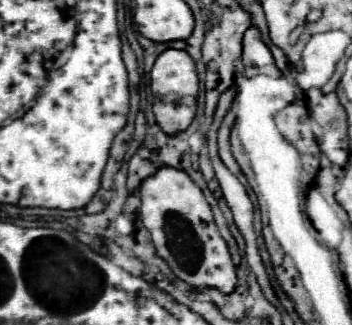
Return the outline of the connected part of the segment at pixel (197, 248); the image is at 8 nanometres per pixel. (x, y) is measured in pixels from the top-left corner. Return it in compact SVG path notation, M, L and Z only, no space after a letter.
M160 167L140 185L140 219L150 231L158 255L172 267L174 275L192 287L216 287L222 293L232 293L236 287L236 269L222 239L212 211L200 187L186 171Z

